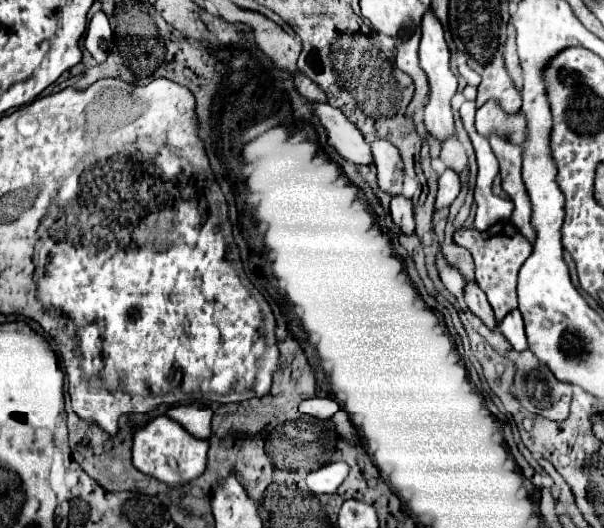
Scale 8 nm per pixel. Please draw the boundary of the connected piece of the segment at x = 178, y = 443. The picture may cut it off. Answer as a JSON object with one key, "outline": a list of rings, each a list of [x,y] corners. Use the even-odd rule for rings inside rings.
{"outline":[[[157,417],[149,421],[143,429],[137,429],[133,435],[133,465],[141,473],[155,477],[169,487],[181,487],[183,483],[201,477],[207,469],[207,451],[207,441],[195,439],[177,421],[169,417]]]}

